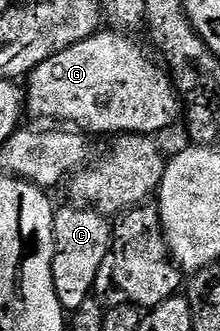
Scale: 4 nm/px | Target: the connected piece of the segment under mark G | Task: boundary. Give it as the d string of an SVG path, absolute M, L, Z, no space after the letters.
M97 32L82 44L42 60L27 75L27 113L29 110L36 118L57 118L60 124L77 122L84 132L160 136L182 114L182 103L167 69L155 57L152 59L134 37L124 32L104 33Z

